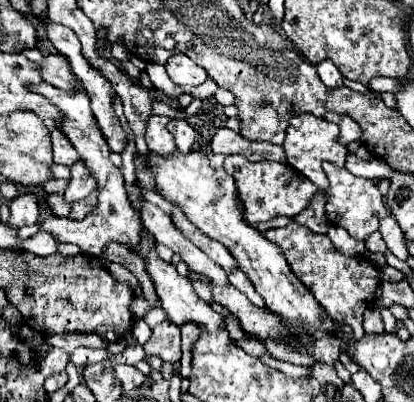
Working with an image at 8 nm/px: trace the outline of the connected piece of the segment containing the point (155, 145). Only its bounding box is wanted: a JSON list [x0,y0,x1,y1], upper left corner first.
[144,116,178,156]

